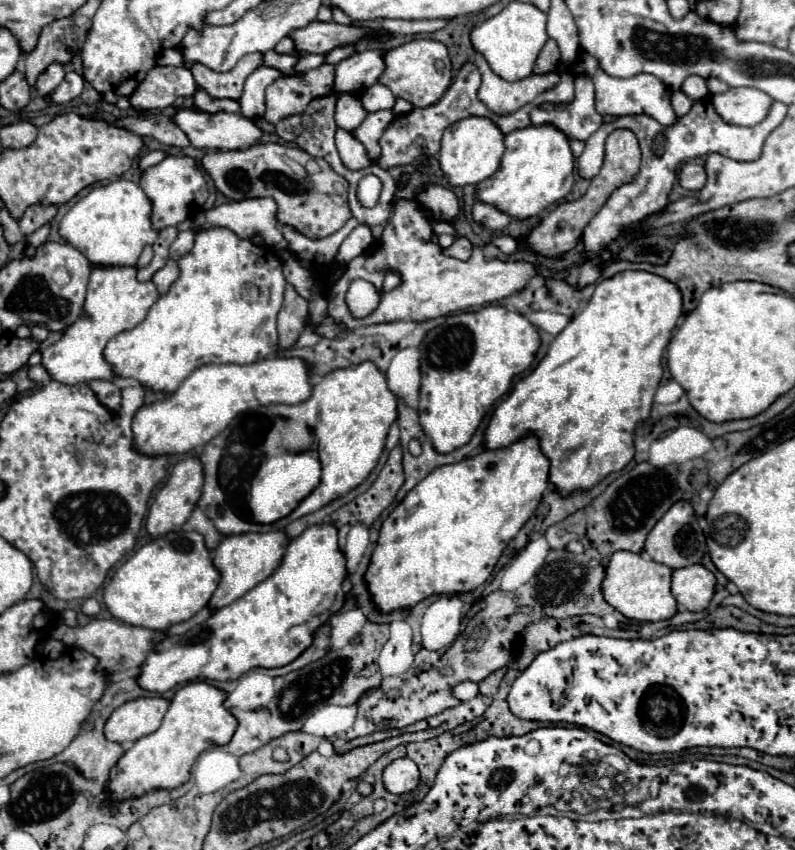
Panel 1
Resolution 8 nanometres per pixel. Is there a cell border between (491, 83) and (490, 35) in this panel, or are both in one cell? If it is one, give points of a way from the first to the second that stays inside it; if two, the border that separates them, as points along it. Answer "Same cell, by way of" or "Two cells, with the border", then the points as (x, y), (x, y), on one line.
Two cells, with the border (477, 52), (486, 58), (492, 71), (496, 75), (503, 77), (506, 81), (521, 81), (532, 74)

